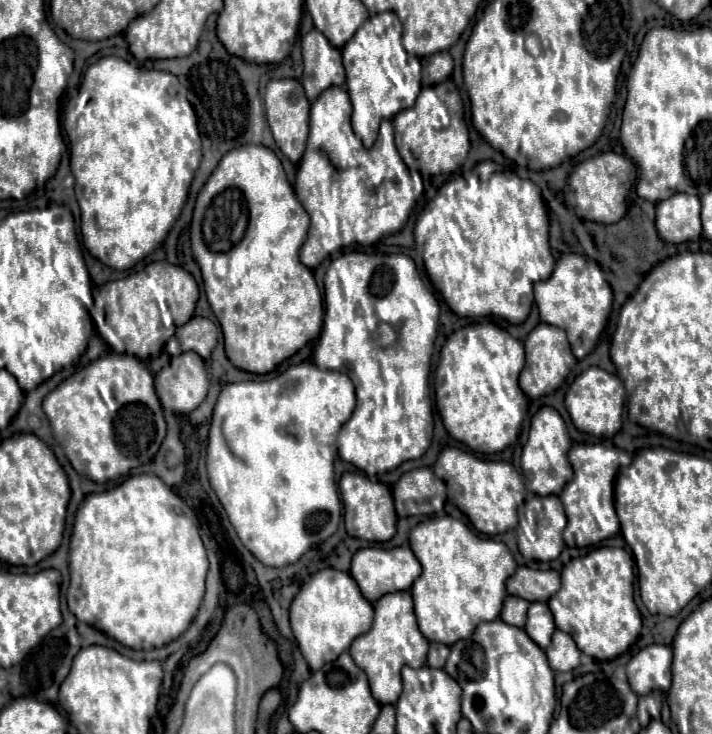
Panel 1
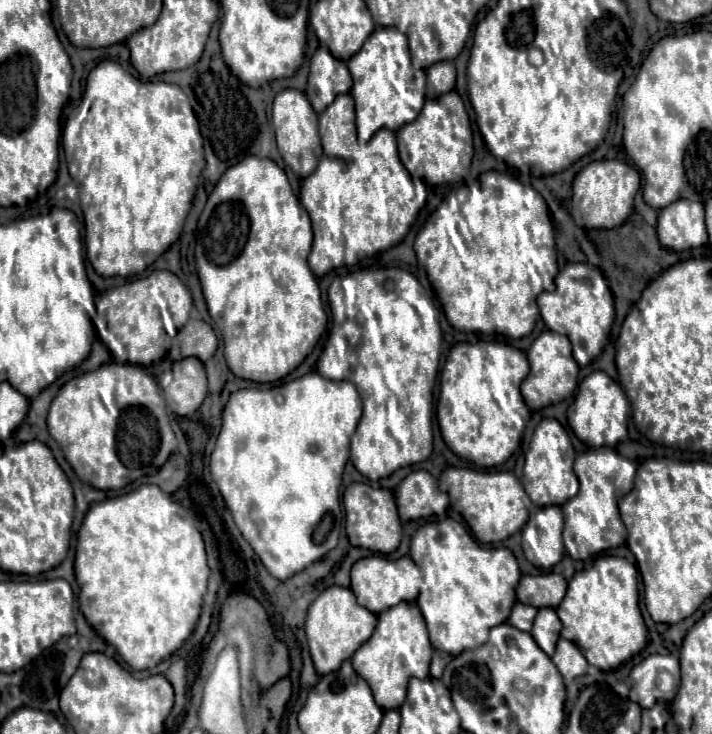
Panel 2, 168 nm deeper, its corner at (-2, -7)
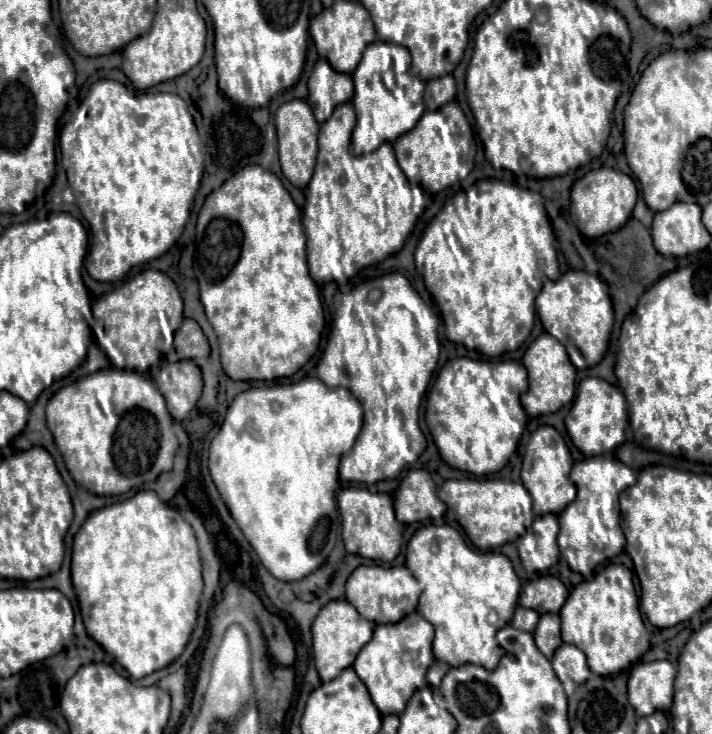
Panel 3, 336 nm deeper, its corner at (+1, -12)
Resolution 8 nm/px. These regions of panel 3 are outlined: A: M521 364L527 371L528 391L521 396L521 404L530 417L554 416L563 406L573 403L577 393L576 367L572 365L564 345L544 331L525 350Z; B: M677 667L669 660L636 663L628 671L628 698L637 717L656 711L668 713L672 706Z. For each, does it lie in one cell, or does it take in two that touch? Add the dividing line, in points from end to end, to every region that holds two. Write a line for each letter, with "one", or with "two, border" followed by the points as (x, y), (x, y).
A: one
B: one

